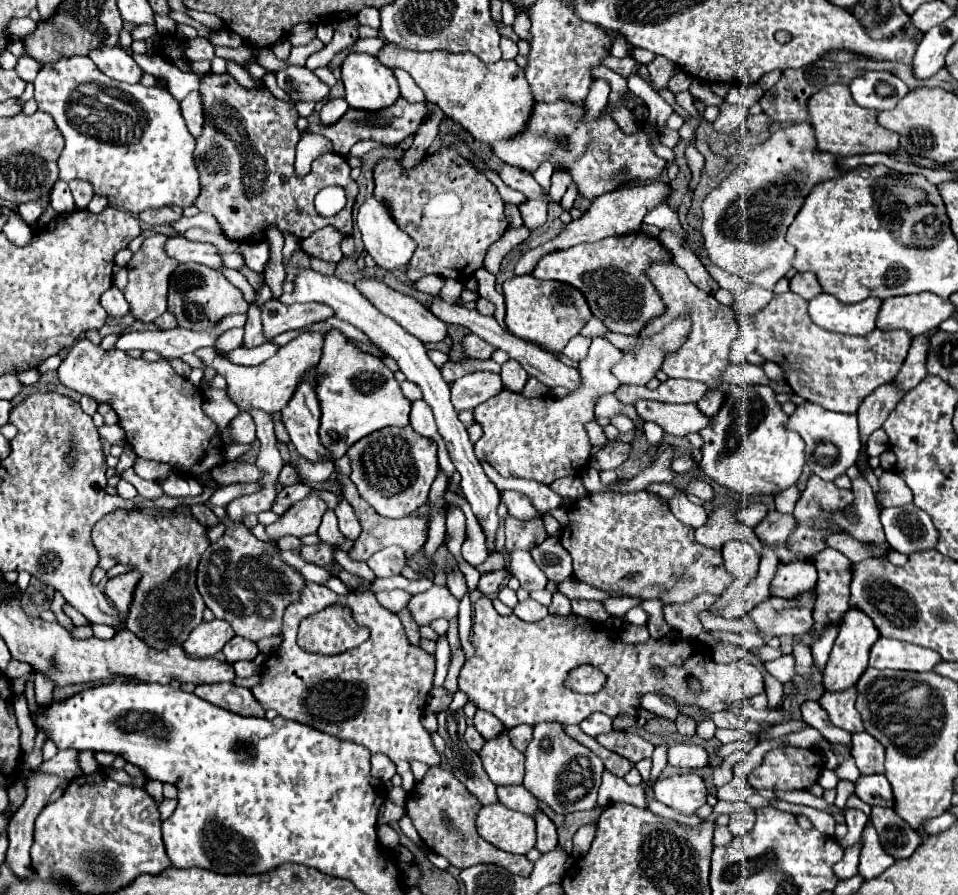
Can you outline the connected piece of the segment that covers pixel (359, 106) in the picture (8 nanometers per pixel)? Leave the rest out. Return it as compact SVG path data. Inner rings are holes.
M348 54L342 64L346 102L356 110L382 110L400 98L398 80L376 56Z

